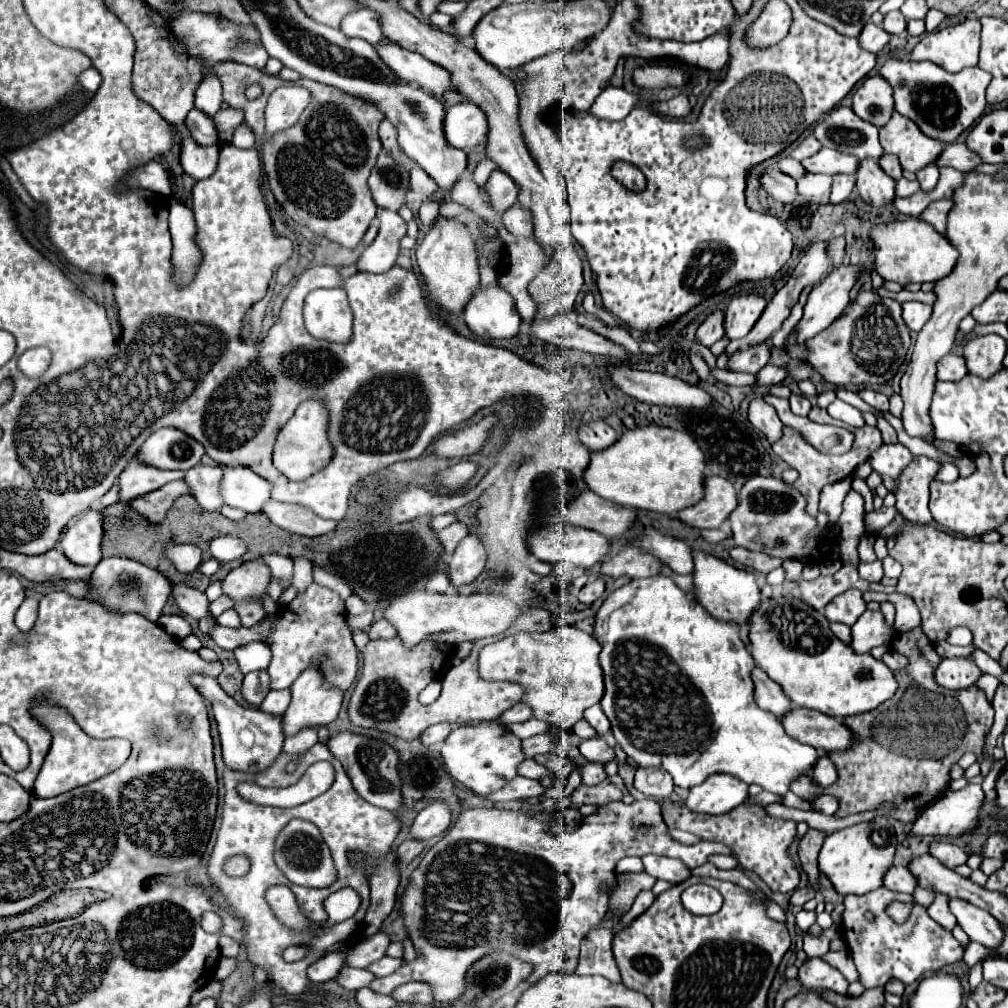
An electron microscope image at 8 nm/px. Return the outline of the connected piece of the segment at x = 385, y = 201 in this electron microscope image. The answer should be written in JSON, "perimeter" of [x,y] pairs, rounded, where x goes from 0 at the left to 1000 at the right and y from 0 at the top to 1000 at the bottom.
{"perimeter":[[[379,150],[365,184],[375,205],[395,209],[401,203],[401,193],[405,189],[405,170],[399,164],[393,164],[389,156]]]}

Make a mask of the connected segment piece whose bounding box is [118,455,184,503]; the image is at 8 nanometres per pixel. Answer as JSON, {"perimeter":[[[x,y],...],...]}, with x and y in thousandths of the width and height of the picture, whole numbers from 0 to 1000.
{"perimeter":[[[137,451],[129,455],[123,469],[119,471],[119,497],[129,499],[133,493],[159,485],[161,481],[181,475],[183,467],[161,467],[155,463],[147,463],[137,457]]]}

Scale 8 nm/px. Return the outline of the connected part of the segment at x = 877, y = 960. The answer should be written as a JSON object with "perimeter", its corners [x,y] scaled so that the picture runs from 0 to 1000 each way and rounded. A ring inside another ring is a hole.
{"perimeter":[[[873,880],[865,886],[859,886],[857,890],[841,888],[837,892],[837,908],[835,908],[835,928],[837,934],[845,945],[847,957],[853,965],[853,975],[859,981],[865,979],[877,979],[883,971],[891,971],[897,977],[907,975],[921,963],[933,963],[937,957],[948,955],[954,951],[956,939],[946,932],[942,924],[938,924],[935,918],[931,918],[919,904],[917,898],[907,896],[907,902],[897,918],[889,918],[879,906],[879,898],[887,894],[889,890],[895,890],[897,896],[907,896],[905,888],[883,884],[879,880]],[[859,904],[867,906],[867,914],[861,914],[857,910]]]}

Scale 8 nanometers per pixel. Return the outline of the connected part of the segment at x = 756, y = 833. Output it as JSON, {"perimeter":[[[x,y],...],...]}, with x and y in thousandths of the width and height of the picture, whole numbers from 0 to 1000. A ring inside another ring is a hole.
{"perimeter":[[[740,791],[738,797],[734,797],[730,803],[716,809],[688,807],[679,797],[673,797],[667,793],[655,795],[655,801],[657,801],[659,816],[665,822],[677,822],[700,834],[712,834],[722,838],[732,848],[734,858],[742,864],[748,864],[766,884],[784,886],[792,880],[794,866],[782,846],[782,840],[788,836],[788,830],[790,830],[790,814],[764,809],[758,799],[748,795],[748,791]]]}

